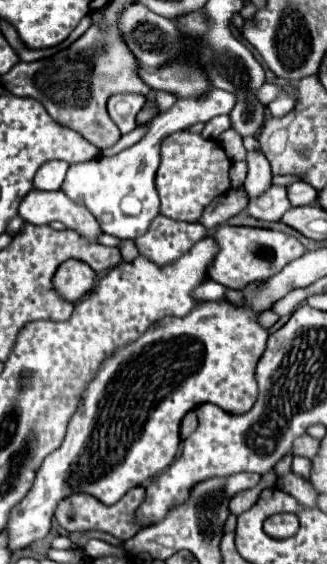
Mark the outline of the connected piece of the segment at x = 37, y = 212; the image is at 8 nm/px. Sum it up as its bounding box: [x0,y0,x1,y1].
[19,190,101,242]

